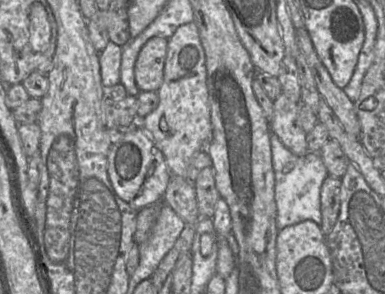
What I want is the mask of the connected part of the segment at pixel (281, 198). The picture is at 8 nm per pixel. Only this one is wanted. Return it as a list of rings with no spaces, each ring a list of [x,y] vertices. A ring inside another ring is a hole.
[[[272,133],[270,142],[275,176],[276,225],[278,229],[307,220],[320,224],[322,219],[320,191],[324,180],[329,175],[320,154],[309,151],[301,156],[296,155]]]

